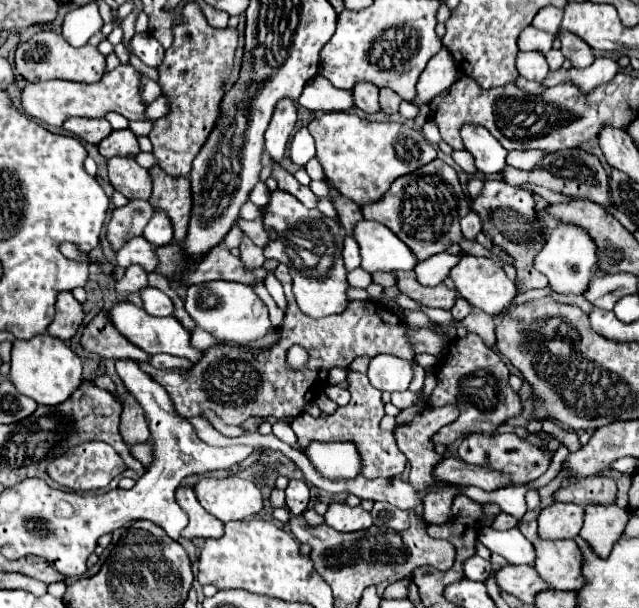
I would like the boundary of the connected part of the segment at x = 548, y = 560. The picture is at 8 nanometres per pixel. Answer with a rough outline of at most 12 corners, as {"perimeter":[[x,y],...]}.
{"perimeter":[[537,520],[519,530],[535,544],[535,570],[555,590],[581,590],[575,540],[539,540]]}

